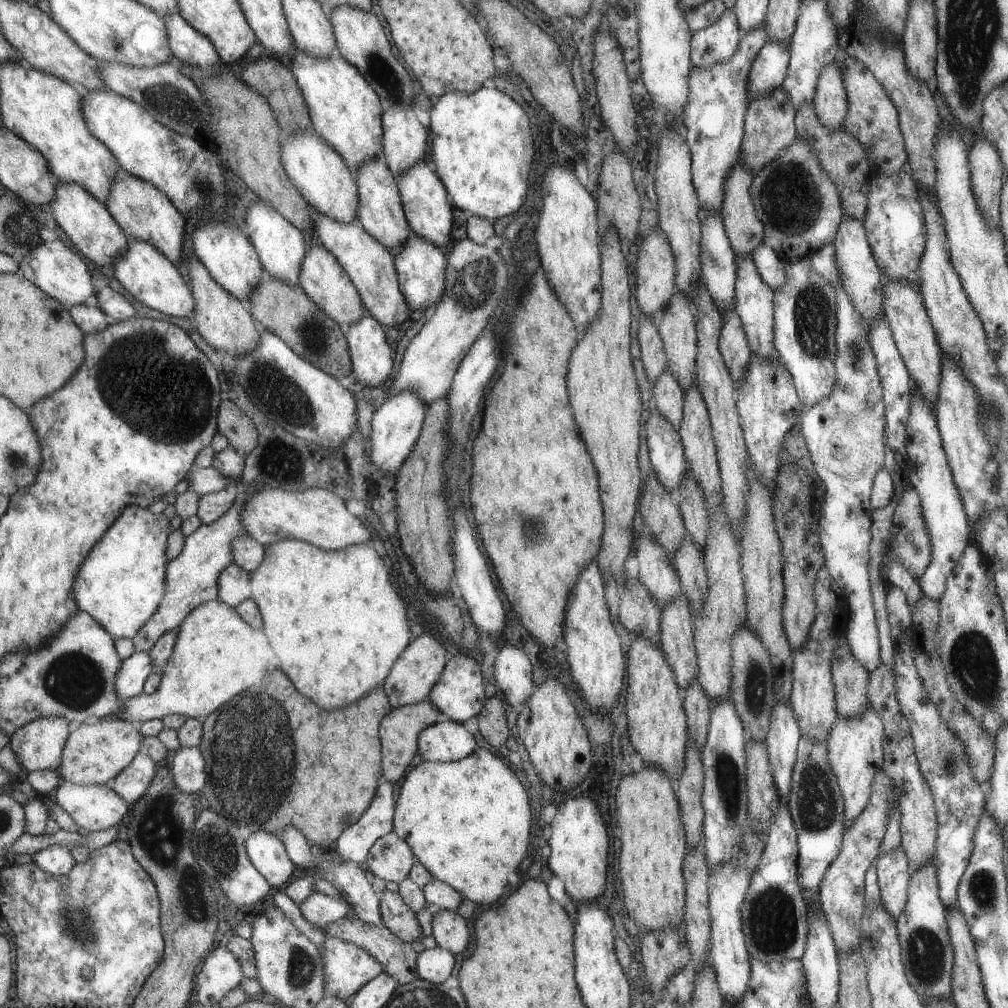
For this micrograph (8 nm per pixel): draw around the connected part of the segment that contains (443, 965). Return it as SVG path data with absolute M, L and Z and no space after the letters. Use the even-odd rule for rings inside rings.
M440 947L423 950L417 954L417 977L433 985L441 985L450 975L455 958Z

